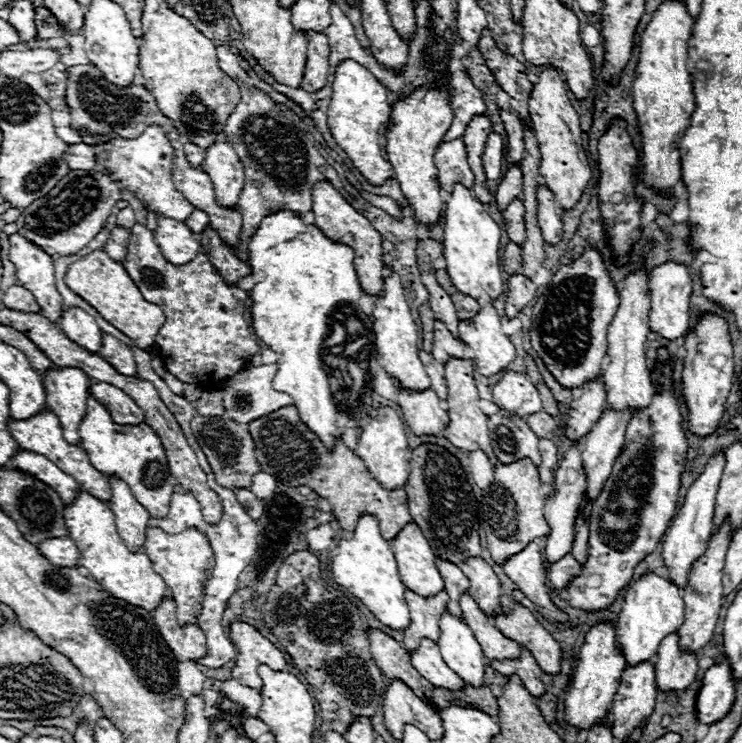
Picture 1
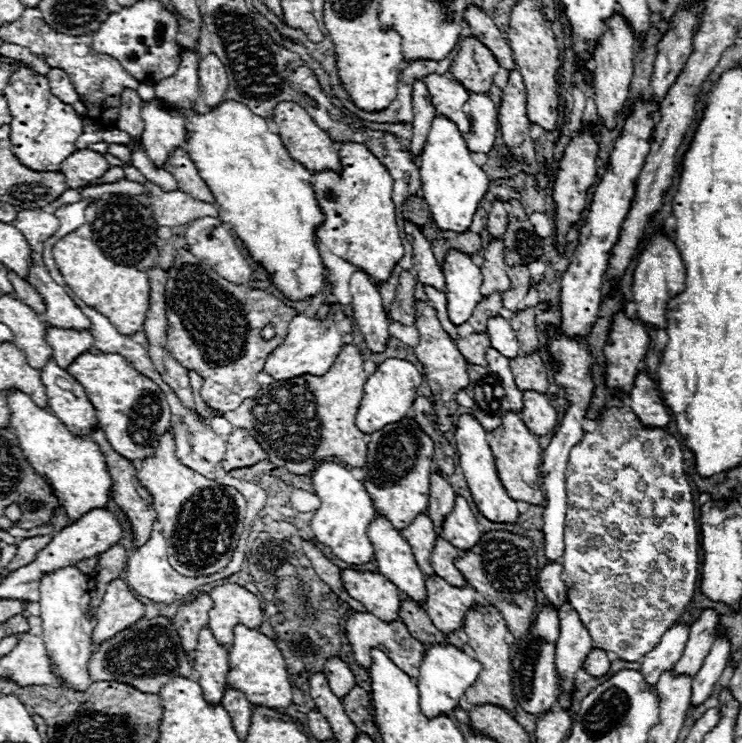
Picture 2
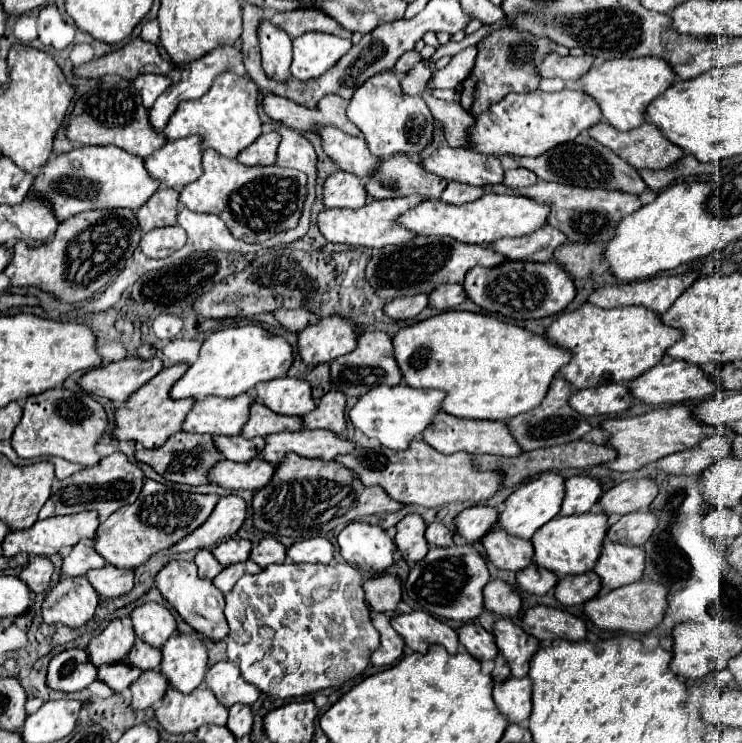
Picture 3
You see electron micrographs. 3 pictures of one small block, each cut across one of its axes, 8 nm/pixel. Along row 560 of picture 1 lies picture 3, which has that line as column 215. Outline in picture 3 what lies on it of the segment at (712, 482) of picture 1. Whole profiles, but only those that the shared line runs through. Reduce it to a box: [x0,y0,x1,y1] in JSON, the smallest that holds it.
[204,662,260,706]

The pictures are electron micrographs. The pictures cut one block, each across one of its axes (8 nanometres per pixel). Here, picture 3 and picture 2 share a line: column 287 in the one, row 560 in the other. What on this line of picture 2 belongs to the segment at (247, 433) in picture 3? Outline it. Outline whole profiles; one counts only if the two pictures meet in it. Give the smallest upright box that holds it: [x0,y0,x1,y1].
[402,514,436,578]

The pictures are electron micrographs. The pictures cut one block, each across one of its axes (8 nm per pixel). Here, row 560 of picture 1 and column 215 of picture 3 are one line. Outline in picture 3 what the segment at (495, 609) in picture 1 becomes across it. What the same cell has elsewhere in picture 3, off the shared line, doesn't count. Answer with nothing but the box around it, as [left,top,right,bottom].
[208,458,274,490]

